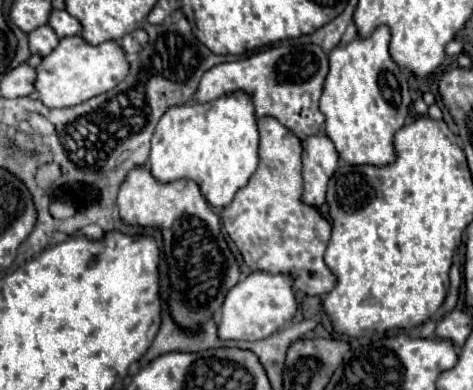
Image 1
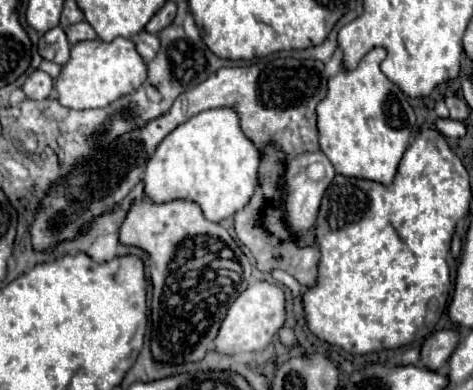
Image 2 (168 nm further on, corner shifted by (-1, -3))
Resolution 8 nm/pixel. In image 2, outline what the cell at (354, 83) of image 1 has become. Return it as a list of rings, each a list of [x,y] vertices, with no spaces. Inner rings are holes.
[[[373,48],[355,70],[341,70],[329,80],[329,92],[317,106],[321,152],[329,158],[335,172],[379,184],[393,182],[399,160],[415,130],[415,114],[407,96],[379,68],[385,54],[383,48]]]

